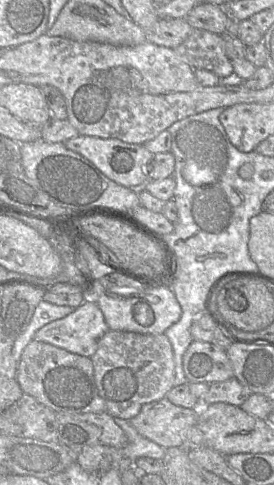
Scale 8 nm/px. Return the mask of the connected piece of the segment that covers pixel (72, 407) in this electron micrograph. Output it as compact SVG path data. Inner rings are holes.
M32 340L23 350L16 380L23 393L31 395L55 412L106 412L105 401L100 397L95 384L94 367L90 357Z

